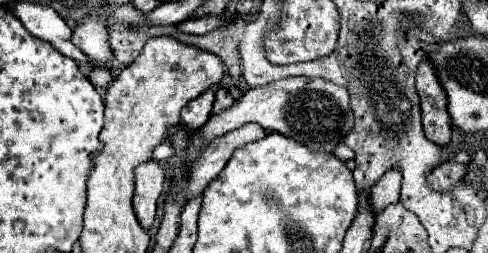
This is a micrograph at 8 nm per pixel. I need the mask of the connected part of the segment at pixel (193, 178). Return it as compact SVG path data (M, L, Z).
M245 124L237 130L227 132L225 136L219 136L209 146L205 146L205 150L201 152L201 158L193 166L191 176L187 178L187 184L183 190L185 198L191 200L193 196L199 196L207 188L207 184L213 178L217 178L217 174L225 168L225 164L229 162L229 158L237 148L257 142L263 136L265 136L265 130L259 124Z

